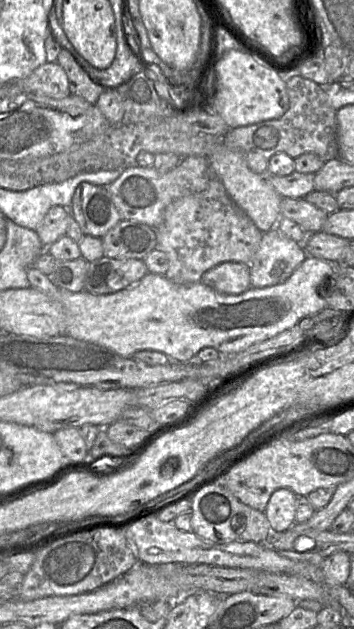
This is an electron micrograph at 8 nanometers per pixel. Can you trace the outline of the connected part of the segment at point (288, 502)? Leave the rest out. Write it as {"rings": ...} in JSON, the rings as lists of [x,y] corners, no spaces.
{"rings":[[[279,488],[271,495],[264,511],[273,532],[284,532],[296,521],[296,494]]]}

